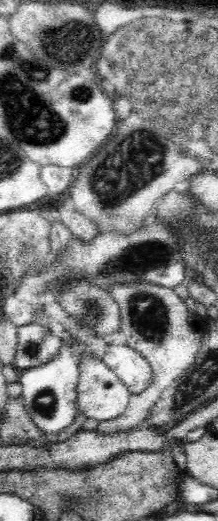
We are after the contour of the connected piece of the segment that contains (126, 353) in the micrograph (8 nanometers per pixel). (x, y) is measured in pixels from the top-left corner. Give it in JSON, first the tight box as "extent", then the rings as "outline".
{"extent":[102,343,152,395],"outline":[[[108,343],[102,359],[126,384],[131,395],[143,393],[152,381],[152,370],[146,358],[126,343]]]}

